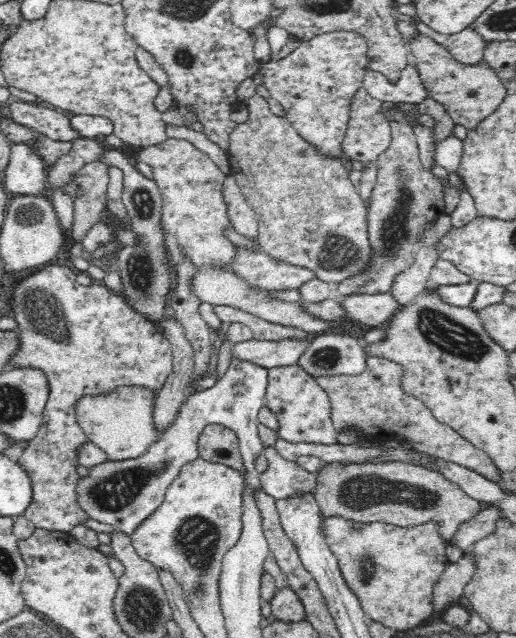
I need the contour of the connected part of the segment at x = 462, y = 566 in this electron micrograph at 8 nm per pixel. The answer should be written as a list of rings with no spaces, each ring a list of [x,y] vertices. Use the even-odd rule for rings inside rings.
[[[465,551],[456,563],[449,563],[433,589],[433,612],[441,613],[447,606],[457,602],[464,592],[464,587],[469,583],[475,573],[475,560],[473,554]]]

